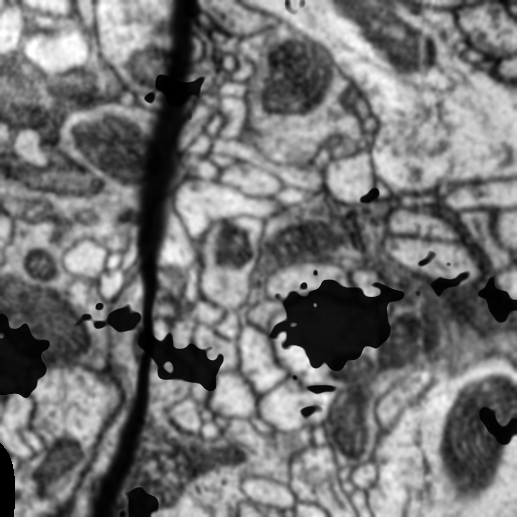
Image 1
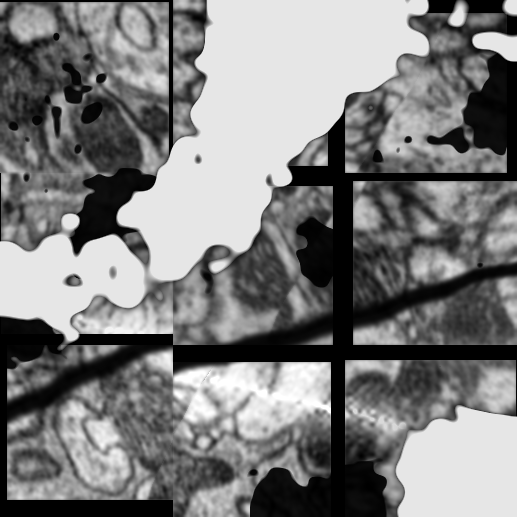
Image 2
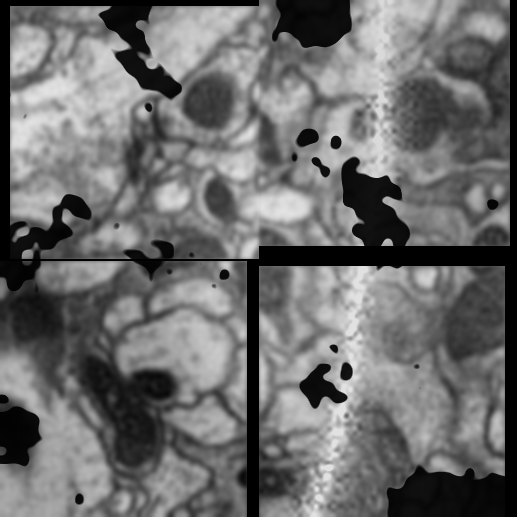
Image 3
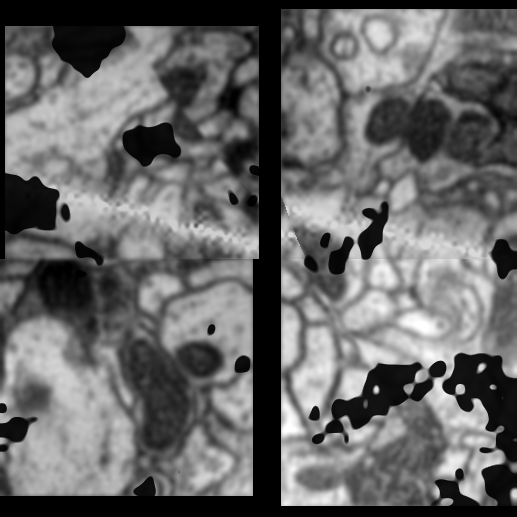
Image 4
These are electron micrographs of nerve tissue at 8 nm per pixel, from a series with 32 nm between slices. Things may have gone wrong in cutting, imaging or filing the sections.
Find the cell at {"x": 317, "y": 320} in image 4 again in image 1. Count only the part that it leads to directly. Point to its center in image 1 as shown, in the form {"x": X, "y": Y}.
{"x": 259, "y": 316}

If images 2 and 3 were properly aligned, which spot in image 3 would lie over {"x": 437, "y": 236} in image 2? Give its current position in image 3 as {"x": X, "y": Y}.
{"x": 110, "y": 216}

